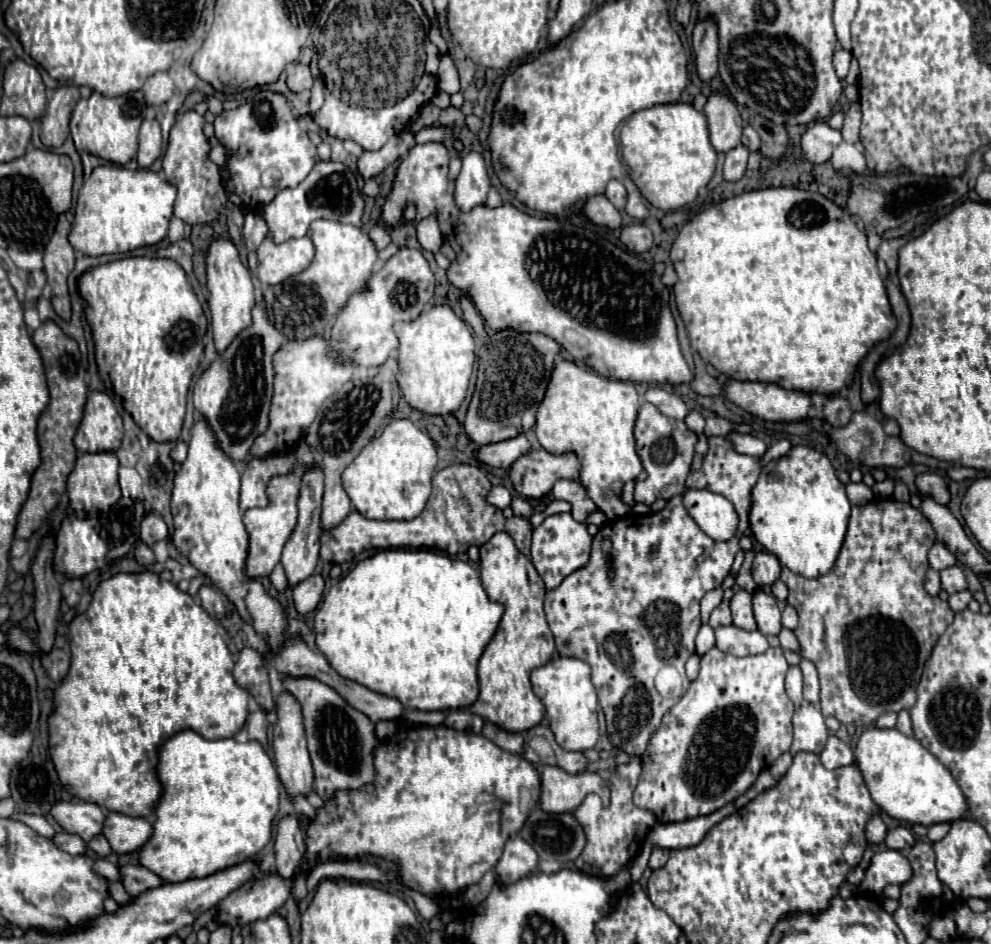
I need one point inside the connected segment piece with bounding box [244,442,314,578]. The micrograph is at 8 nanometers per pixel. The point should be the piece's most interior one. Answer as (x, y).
(269, 528)

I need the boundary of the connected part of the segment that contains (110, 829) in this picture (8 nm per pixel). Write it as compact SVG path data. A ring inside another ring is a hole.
M110 812L104 820L102 834L110 842L116 854L140 850L152 834L152 824L146 818L130 818L124 814Z

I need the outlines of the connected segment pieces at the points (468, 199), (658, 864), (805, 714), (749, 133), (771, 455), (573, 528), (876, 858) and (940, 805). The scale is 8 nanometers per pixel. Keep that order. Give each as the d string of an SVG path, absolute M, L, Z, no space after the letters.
M468 152L462 156L462 170L456 178L454 198L462 210L470 210L478 204L486 202L486 194L490 190L490 176L486 168L486 160L480 152Z
M656 848L656 850L652 850L652 856L650 856L650 868L652 870L656 870L656 868L662 868L664 864L666 864L666 860L668 860L668 856L670 856L670 852L668 850L662 850L662 848Z
M802 704L802 708L796 710L792 716L792 726L794 726L794 742L790 746L790 754L822 752L828 740L828 728L818 708L814 708L812 704Z
M748 124L746 128L744 128L744 136L742 136L742 142L750 148L750 150L758 150L760 148L760 136L758 136L758 132Z
M781 439L777 441L774 446L770 446L770 448L768 448L768 452L766 452L766 456L764 456L764 458L766 458L768 462L770 462L770 460L781 458L786 455L786 452L788 452L791 447L792 445L787 439Z
M552 514L548 516L532 534L532 564L536 566L546 588L556 588L568 574L584 568L590 560L592 536L586 530L586 524L576 522L570 514Z
M880 850L872 856L872 862L866 870L866 876L860 884L860 888L866 892L874 892L876 896L882 894L884 886L888 884L904 884L910 880L912 868L906 860L906 856L898 850Z
M874 726L862 732L854 756L874 804L888 816L910 824L932 826L938 822L954 822L968 814L966 798L952 774L914 736L904 736L896 728Z

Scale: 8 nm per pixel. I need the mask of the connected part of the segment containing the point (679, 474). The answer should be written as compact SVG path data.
M642 404L634 426L634 438L636 438L638 456L648 474L644 482L636 480L634 500L650 506L658 498L670 500L676 494L684 494L684 482L692 468L692 460L696 454L694 446L698 442L698 436L692 430L688 430L684 422L660 414L658 408L652 404Z

